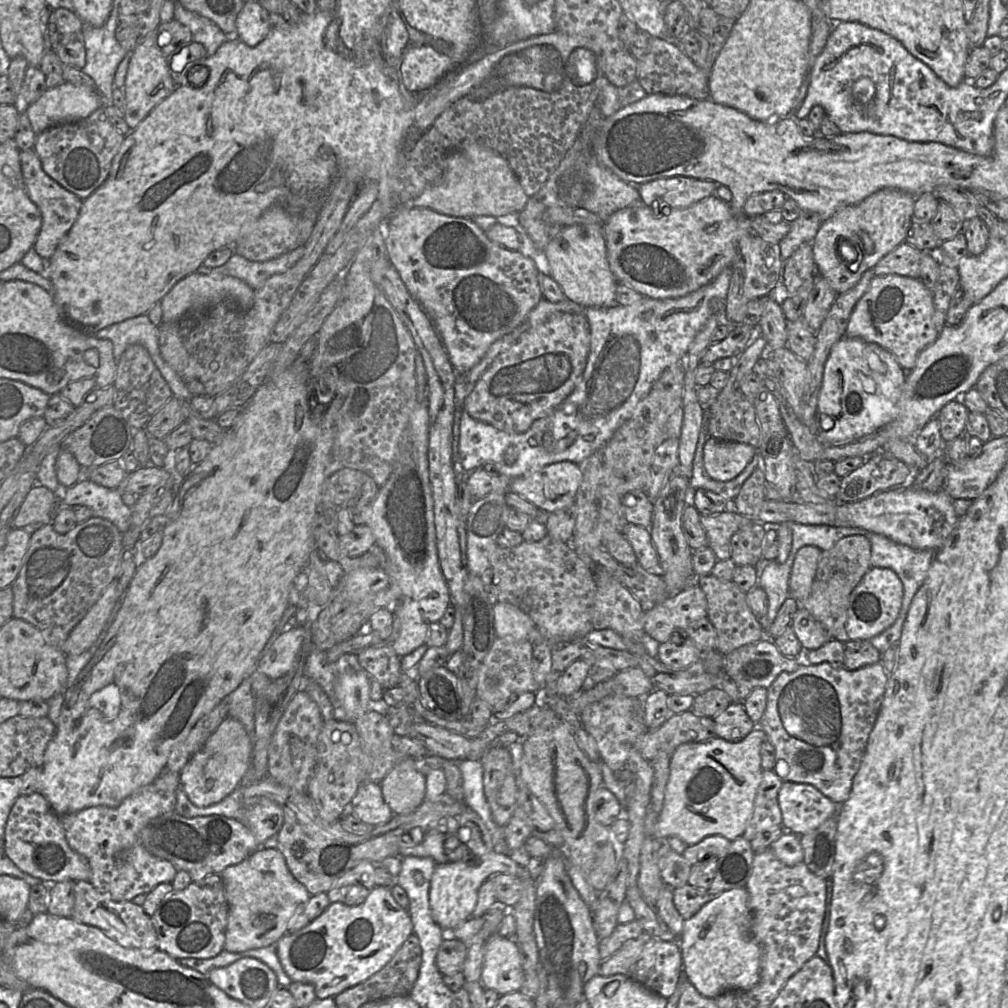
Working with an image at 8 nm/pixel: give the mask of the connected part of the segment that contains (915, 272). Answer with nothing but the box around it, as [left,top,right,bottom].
[873,243,923,279]

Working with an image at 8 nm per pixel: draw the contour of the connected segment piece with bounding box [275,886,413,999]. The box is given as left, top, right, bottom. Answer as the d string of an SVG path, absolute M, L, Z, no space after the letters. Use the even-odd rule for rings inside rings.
M376 886L358 906L330 903L317 918L296 932L286 933L275 946L287 976L294 982L310 984L316 998L325 999L378 972L412 933L408 911L397 904L390 888Z

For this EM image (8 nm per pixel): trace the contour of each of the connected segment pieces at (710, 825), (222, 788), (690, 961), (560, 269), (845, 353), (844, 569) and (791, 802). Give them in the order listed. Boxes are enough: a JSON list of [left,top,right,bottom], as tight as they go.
[[653,726,765,846],[180,716,252,807],[679,887,760,998],[545,224,618,308],[816,337,905,445],[799,535,872,641],[778,782,839,835]]

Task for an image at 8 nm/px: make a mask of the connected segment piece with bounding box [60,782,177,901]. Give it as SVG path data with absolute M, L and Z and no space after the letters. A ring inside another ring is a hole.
M152 782L125 798L118 806L93 806L78 812L60 816L69 846L84 856L90 866L89 882L101 893L114 901L132 901L140 894L151 892L161 883L171 883L177 869L167 860L149 853L141 844L139 834L153 819L175 811L176 792L160 790Z

